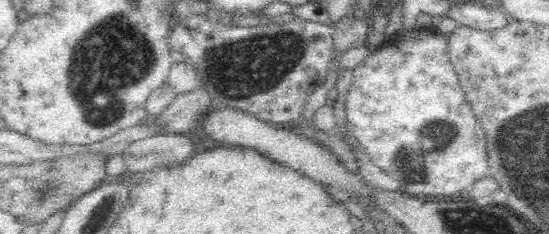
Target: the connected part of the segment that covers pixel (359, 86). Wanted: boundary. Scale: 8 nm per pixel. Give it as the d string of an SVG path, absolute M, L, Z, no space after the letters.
M435 24L431 27L417 27L413 31L407 32L405 36L398 39L387 40L380 44L376 51L372 51L365 58L364 62L358 61L358 67L353 68L353 81L347 91L346 102L346 121L345 129L356 135L356 139L367 149L368 155L372 158L374 165L385 171L392 179L400 181L400 191L410 196L422 197L422 199L447 199L450 195L460 195L462 192L469 192L473 189L474 183L490 175L488 169L488 147L486 147L486 133L478 121L478 117L472 113L472 105L466 101L466 93L460 85L457 71L450 60L450 34L442 34Z

